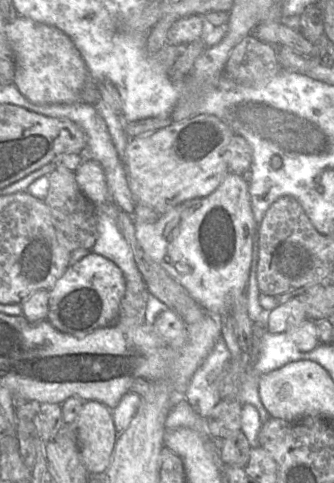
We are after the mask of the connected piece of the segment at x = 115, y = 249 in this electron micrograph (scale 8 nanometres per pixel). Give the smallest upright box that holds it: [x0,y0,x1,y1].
[69,207,147,292]

